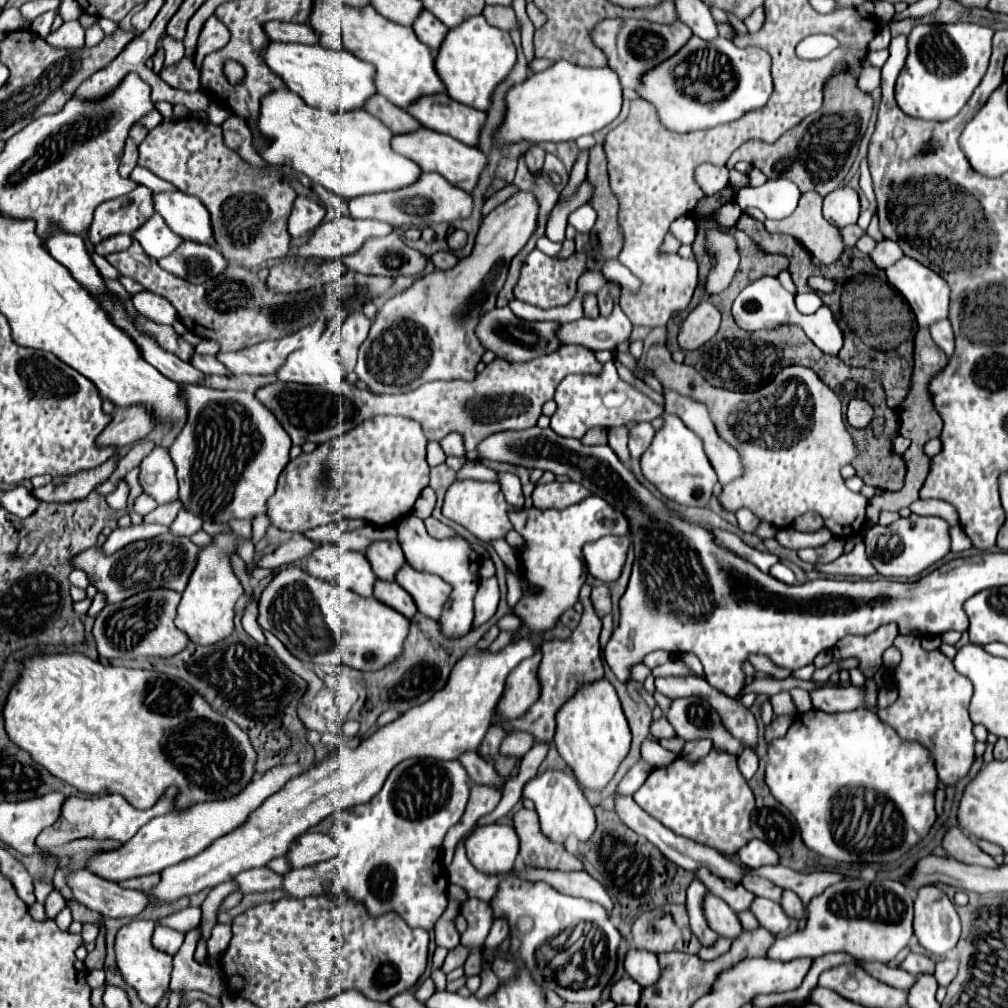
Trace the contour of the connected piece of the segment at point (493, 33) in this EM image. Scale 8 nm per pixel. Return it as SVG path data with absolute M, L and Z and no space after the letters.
M483 15L469 17L461 25L447 31L443 45L435 57L435 71L443 79L447 95L463 105L471 105L479 111L487 111L491 93L513 69L515 45L507 31L491 27Z

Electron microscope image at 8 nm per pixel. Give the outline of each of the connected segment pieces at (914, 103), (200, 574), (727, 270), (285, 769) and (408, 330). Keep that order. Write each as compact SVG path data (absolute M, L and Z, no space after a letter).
M973 23L933 25L933 41L909 41L909 55L897 77L895 99L903 113L927 121L947 121L969 101L991 57L991 27Z
M235 519L229 523L233 529L233 535L219 535L215 537L213 545L201 549L197 567L189 579L187 589L183 591L183 597L177 607L175 625L189 637L189 641L199 645L215 645L231 635L233 631L233 607L237 599L243 593L243 587L239 579L233 573L233 567L229 563L229 553L235 551L235 537L251 539L251 521L249 519Z
M709 229L705 233L705 247L707 253L713 257L713 267L709 277L716 277L716 281L708 281L707 292L716 295L729 287L737 267L739 267L739 249L737 241L727 229Z
M291 763L291 765L277 765L277 767L271 767L271 769L269 769L267 773L263 773L263 775L253 775L253 779L249 781L249 785L247 785L241 793L237 793L237 795L233 795L233 797L229 797L229 799L201 801L201 803L189 805L187 809L181 809L181 811L175 811L175 813L167 813L167 815L163 815L163 817L155 817L155 819L151 819L147 825L143 825L143 827L137 831L137 835L135 835L131 841L127 841L123 847L119 847L117 851L109 851L109 853L97 853L97 855L93 855L91 861L89 861L89 865L87 865L87 869L93 871L93 873L97 873L99 877L105 877L105 879L115 881L115 883L119 883L119 881L123 881L123 879L139 877L139 875L161 873L165 867L177 865L177 863L181 863L181 861L185 861L185 859L189 859L189 857L199 855L199 853L205 851L215 839L219 839L219 837L231 833L233 829L241 827L241 825L247 821L247 817L249 817L249 815L251 815L251 813L253 813L253 811L255 811L267 797L271 797L273 793L281 791L281 789L285 787L287 781L295 779L297 775L305 773L305 771L311 769L311 767L313 767L313 765L309 765L309 767L301 767L301 765L295 765L295 763Z
M531 193L511 195L483 219L469 257L459 259L459 263L447 271L433 271L417 279L409 289L389 299L377 311L369 337L359 347L359 359L355 367L359 379L365 381L373 393L407 393L423 383L441 379L475 379L475 367L485 353L485 347L475 335L475 327L487 311L495 309L497 293L505 283L511 259L525 247L537 227L537 209L537 199Z

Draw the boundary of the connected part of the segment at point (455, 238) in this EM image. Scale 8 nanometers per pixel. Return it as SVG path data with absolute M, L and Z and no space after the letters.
M457 229L457 231L453 231L451 235L447 235L447 245L449 245L451 251L465 247L465 243L467 243L467 233L465 233L465 231L459 231L459 229Z

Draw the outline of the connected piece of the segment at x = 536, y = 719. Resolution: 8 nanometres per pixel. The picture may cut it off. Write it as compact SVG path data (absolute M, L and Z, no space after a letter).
M585 583L579 591L579 601L583 603L583 617L581 617L581 623L577 625L577 629L571 633L571 637L565 641L553 639L553 641L543 643L543 649L541 649L543 661L539 667L539 679L541 679L539 701L527 711L527 715L505 723L517 731L529 731L535 737L535 741L551 743L553 735L555 735L555 713L557 713L557 709L565 703L565 699L569 699L571 693L575 693L575 689L579 685L593 683L593 681L603 677L603 663L599 657L601 619L595 615L589 593L591 593L591 585Z

